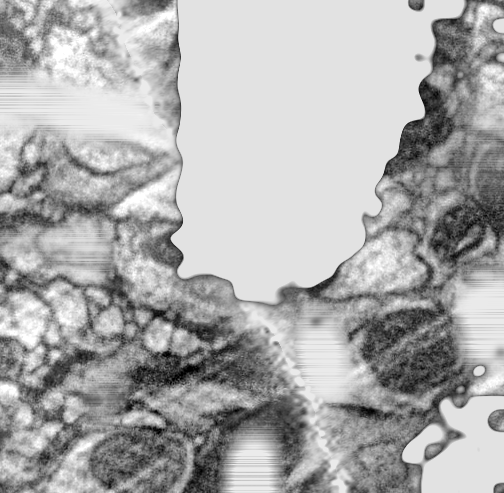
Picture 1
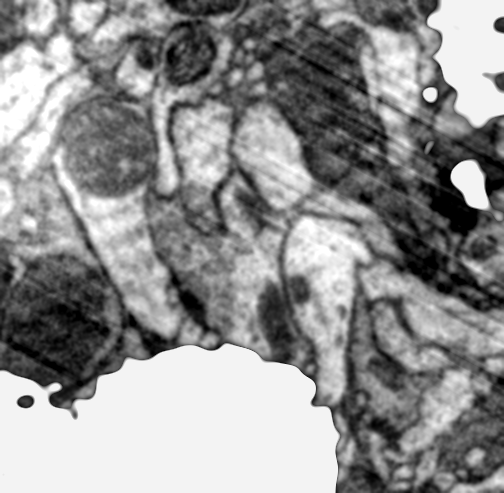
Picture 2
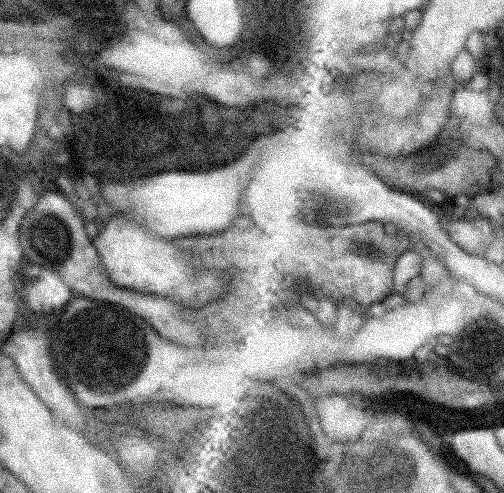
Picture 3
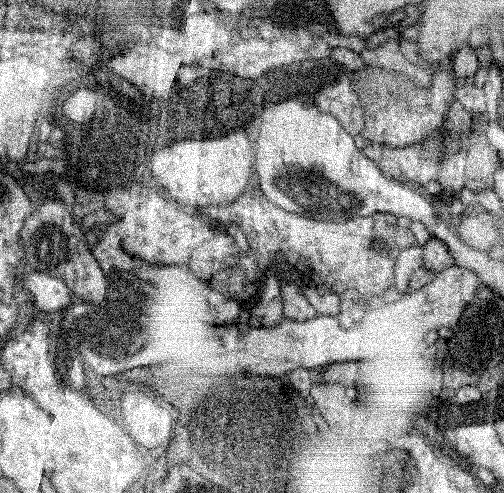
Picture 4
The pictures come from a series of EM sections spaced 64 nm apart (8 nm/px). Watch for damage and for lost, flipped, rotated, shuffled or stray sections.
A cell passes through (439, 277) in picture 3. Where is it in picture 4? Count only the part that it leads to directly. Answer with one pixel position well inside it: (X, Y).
(437, 255)

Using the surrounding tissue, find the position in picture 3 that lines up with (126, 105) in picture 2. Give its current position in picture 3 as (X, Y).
(67, 316)

